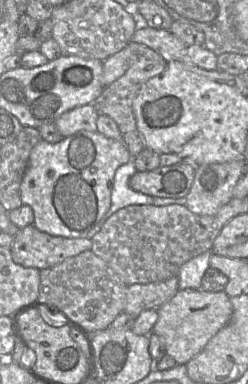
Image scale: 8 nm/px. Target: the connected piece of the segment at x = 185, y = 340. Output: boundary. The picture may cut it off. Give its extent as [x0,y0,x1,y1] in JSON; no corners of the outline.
[153,288,232,365]

